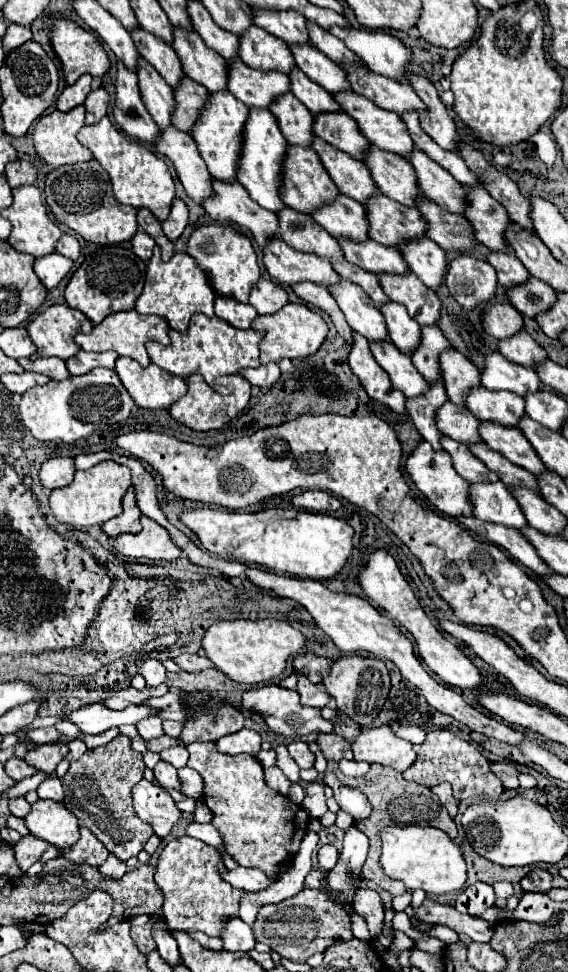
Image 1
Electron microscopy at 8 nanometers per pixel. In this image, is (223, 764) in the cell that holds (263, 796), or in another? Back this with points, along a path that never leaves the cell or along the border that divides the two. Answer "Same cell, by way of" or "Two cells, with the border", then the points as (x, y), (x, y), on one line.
Same cell, by way of (261, 798), (245, 793)

